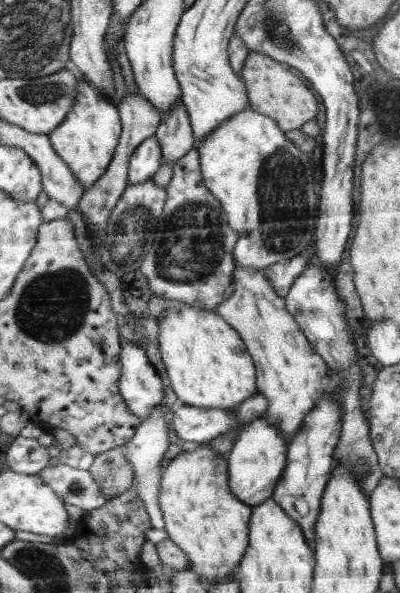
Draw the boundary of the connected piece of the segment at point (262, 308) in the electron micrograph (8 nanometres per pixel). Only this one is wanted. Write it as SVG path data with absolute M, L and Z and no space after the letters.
M235 266L235 293L216 312L243 338L255 362L258 376L258 393L268 400L264 416L276 418L280 431L288 439L295 438L303 429L308 413L316 409L322 398L322 377L326 377L326 362L316 353L294 316L286 309L282 296L276 294L274 286L266 278L264 271Z

